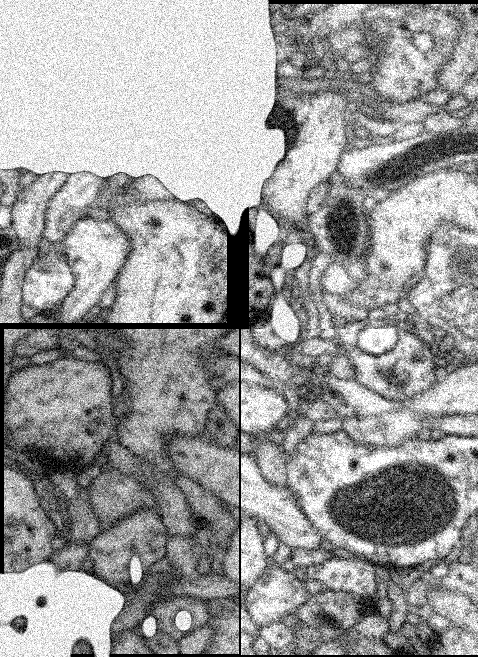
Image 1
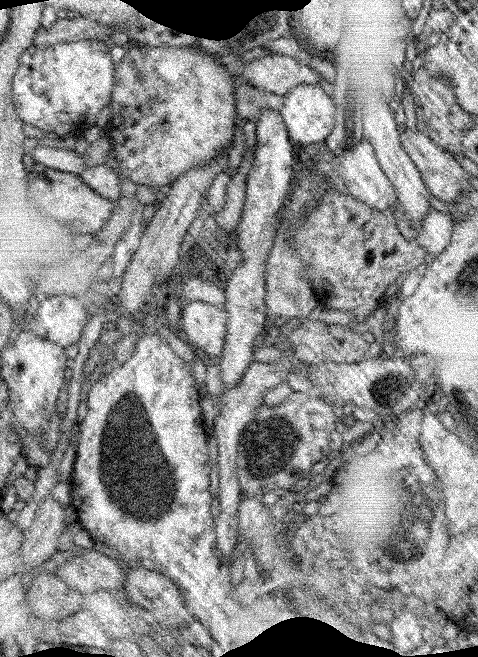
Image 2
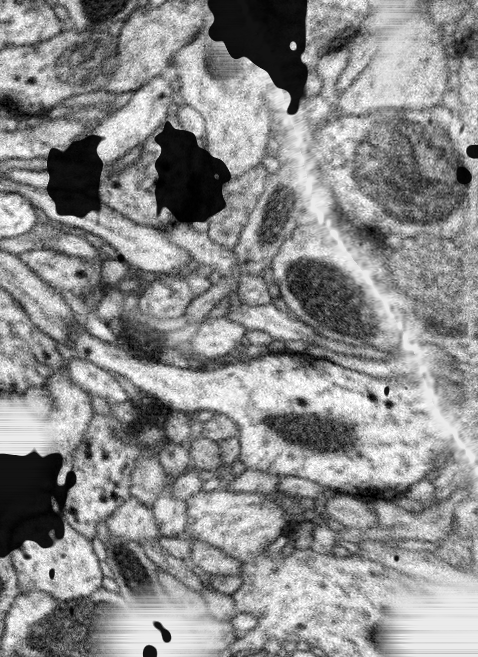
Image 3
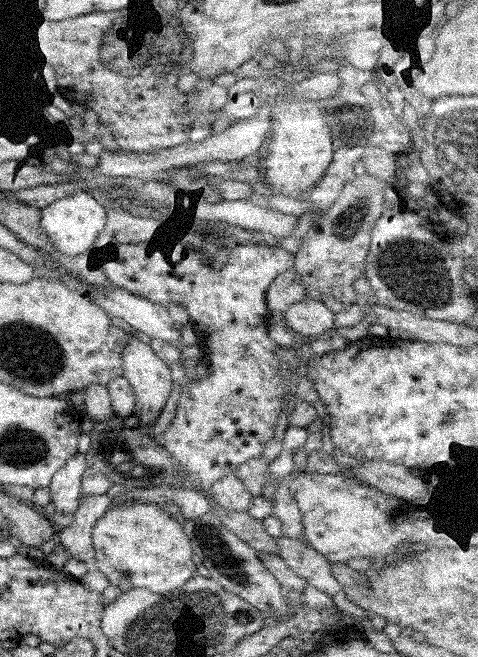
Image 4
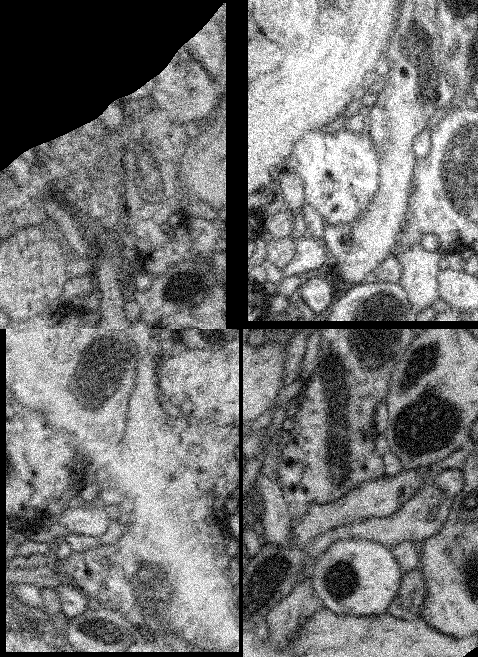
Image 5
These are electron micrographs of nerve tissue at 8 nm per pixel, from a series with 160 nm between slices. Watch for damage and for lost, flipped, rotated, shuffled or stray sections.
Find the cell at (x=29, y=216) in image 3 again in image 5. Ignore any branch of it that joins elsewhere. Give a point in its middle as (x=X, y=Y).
(x=356, y=578)

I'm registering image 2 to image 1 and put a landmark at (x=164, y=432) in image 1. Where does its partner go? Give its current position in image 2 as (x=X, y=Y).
(x=169, y=230)

